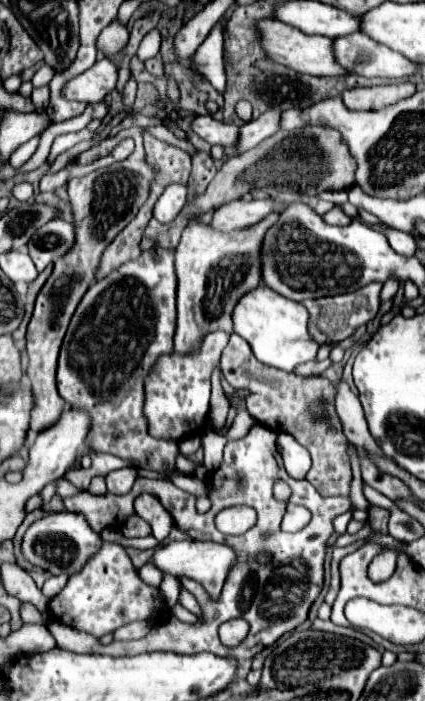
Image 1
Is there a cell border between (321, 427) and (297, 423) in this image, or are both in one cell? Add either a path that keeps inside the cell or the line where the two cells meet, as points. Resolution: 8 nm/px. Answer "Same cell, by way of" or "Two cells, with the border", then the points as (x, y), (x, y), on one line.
Same cell, by way of (309, 428)

